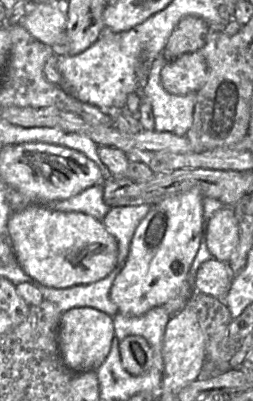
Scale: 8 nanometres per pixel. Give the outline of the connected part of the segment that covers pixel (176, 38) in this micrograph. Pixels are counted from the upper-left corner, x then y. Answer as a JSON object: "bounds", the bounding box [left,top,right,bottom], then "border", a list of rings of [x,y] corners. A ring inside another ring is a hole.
{"bounds":[161,16,208,62],"border":[[[197,16],[183,17],[172,31],[161,53],[166,62],[199,51],[205,44],[208,25]]]}

